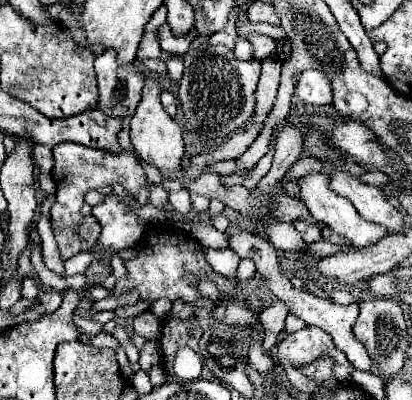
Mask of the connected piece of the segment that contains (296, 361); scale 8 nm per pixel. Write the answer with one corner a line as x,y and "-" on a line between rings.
307,326
299,332
289,334
283,342
277,344
277,360
281,366
301,368
321,356
329,356
335,362
333,374
337,380
349,376
347,356
339,348
335,348
331,336
327,336
327,332
323,332
321,328

